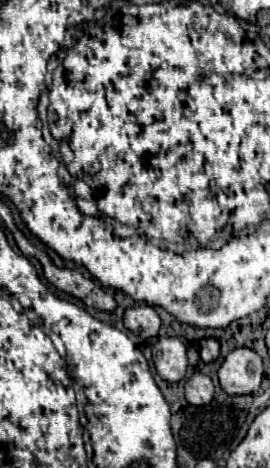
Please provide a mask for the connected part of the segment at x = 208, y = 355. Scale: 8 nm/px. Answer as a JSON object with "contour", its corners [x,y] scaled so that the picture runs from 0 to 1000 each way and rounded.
{"contour":[[[756,722],[741,726],[741,765],[748,774],[793,774],[815,756],[815,739],[793,722]]]}

